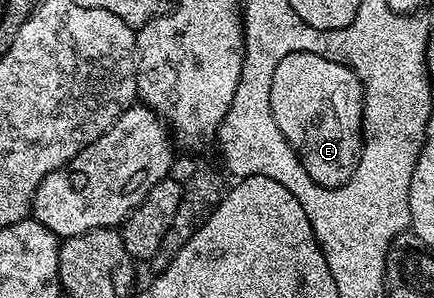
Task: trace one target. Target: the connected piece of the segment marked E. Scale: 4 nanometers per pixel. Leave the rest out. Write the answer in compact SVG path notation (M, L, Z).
M318 52L318 64L332 64L334 78L350 78L352 80L350 84L354 84L354 88L360 88L360 102L356 104L356 106L360 106L360 110L358 110L360 116L358 116L356 130L352 132L352 140L348 138L348 134L342 134L340 100L328 100L328 98L332 98L332 96L328 96L328 90L308 90L310 86L304 86L304 78L298 78L298 74L304 70L298 70L298 68L290 70L286 74L296 74L296 76L284 76L284 78L282 76L278 78L278 70L276 70L276 76L272 78L272 84L276 82L276 86L272 86L272 104L274 104L278 124L282 126L286 136L290 136L290 140L304 152L306 168L302 172L308 178L308 182L338 184L338 182L346 180L350 172L356 172L356 164L366 154L366 148L368 148L366 84L362 80L362 76L358 74L354 62L344 60L344 56L338 56L338 52L336 52L336 58L330 58L328 54Z

